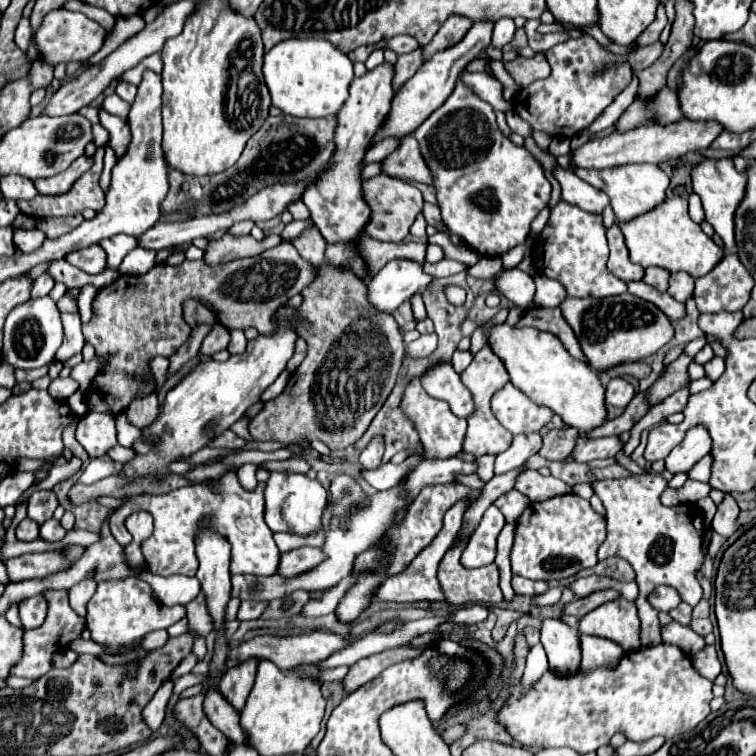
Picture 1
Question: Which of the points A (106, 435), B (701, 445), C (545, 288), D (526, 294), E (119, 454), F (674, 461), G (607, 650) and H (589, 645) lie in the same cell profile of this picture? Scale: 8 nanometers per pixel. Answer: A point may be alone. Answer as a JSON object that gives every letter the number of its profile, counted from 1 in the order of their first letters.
{"A":1,"B":2,"C":3,"D":4,"E":5,"F":2,"G":6,"H":6}

